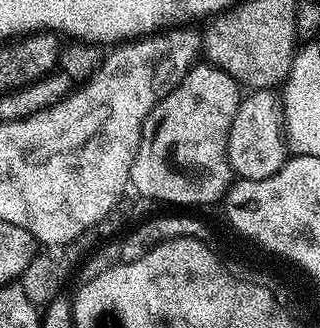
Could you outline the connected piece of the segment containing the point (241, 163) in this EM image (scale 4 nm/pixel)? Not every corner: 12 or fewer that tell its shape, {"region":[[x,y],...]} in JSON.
{"region":[[273,89],[246,92],[229,128],[229,166],[267,179],[287,160]]}

